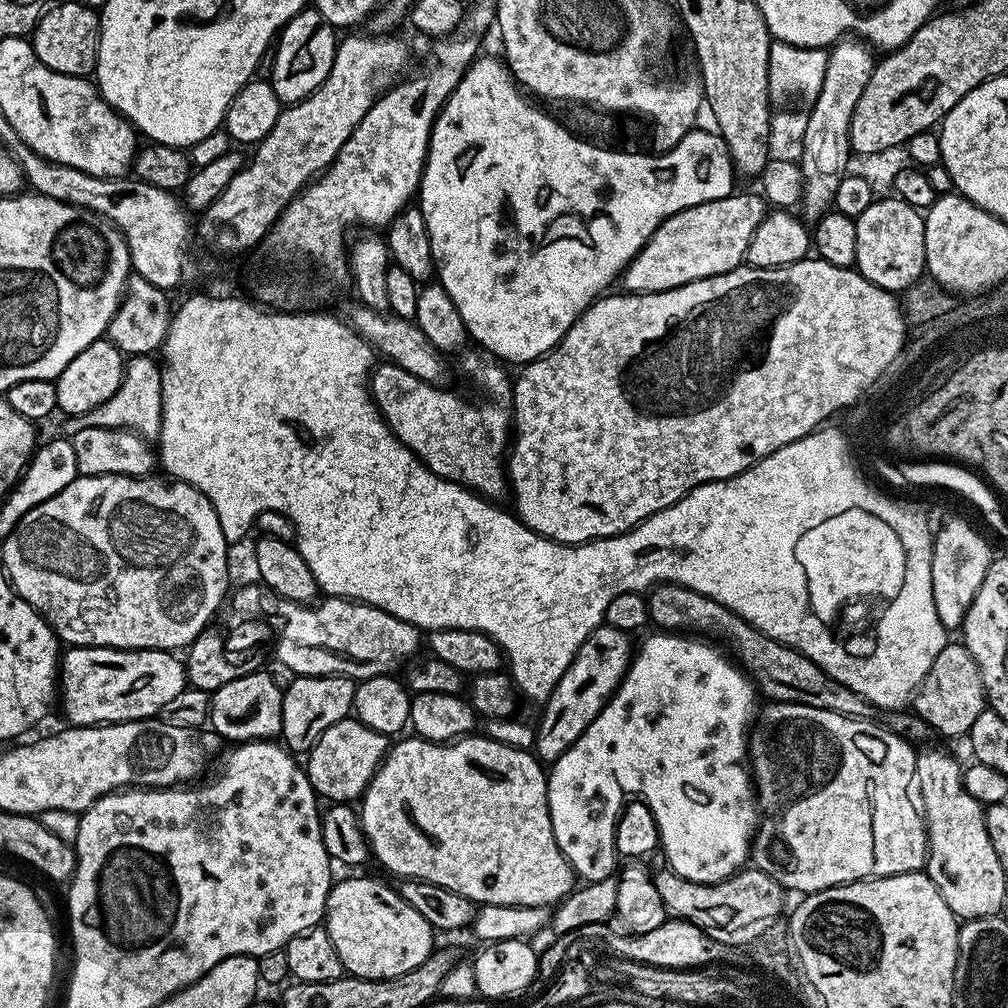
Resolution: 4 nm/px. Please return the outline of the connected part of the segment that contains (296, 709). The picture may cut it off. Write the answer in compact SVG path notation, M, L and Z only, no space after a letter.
M298 676L291 682L292 685L284 688L280 736L293 753L306 754L315 746L318 738L322 738L322 734L334 726L334 722L349 719L357 681L347 676Z

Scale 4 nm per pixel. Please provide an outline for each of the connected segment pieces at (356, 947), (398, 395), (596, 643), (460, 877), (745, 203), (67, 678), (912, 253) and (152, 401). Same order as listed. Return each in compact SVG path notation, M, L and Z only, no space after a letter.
M356 876L353 880L337 879L333 883L328 895L326 927L338 950L338 958L344 963L345 973L360 976L363 980L389 980L406 974L414 970L414 966L422 966L422 962L426 962L426 958L434 951L434 929L428 925L426 918L422 918L414 906L407 904L393 885L391 888L368 876Z
M465 351L464 356L464 372L473 380L474 383L480 387L480 392L484 395L484 401L481 402L480 408L476 404L471 404L464 396L459 396L456 392L451 392L451 387L448 386L437 386L435 384L427 384L422 382L418 378L414 378L414 374L410 374L406 370L402 370L397 364L391 362L380 362L373 367L370 373L370 391L372 393L372 401L376 404L376 410L379 412L380 416L384 421L387 422L388 428L403 442L406 447L423 460L425 466L431 470L434 474L438 474L444 480L452 480L455 484L462 484L466 488L472 489L473 492L485 497L485 498L497 498L509 491L510 485L508 483L508 478L506 475L506 453L510 448L510 425L512 424L512 385L513 381L508 380L509 369L505 367L503 363L497 362L491 355L488 354L479 354L480 356L475 356L474 353Z
M601 626L594 629L586 642L582 642L574 654L574 662L570 662L566 674L562 674L550 698L543 701L544 713L540 716L540 725L534 728L534 752L541 761L554 762L558 759L571 744L578 742L586 726L590 726L590 722L594 722L594 718L604 709L632 664L632 640L633 637L627 632Z
M469 734L455 742L411 739L397 739L389 747L388 755L380 763L380 767L376 769L374 778L368 784L368 789L364 791L358 801L360 828L364 832L364 839L368 841L368 850L374 860L377 860L386 871L393 872L396 878L421 880L422 882L430 882L434 886L446 886L446 890L454 890L458 894L462 894L476 906L501 904L502 906L548 908L559 904L569 892L573 891L578 877L554 838L550 810L548 809L548 778L545 769L540 769L542 767L541 761L531 751L503 744L487 734Z
M740 192L690 206L662 222L658 230L646 242L646 246L634 257L622 273L622 284L629 293L665 292L702 278L720 276L741 267L748 255L748 247L754 238L754 230L766 215L763 195Z
M69 647L62 656L62 704L69 725L90 728L93 724L121 724L127 720L159 717L162 706L186 687L186 668L181 657L158 648L77 648Z
M876 198L855 221L858 230L855 267L861 276L888 292L900 294L925 275L924 216L917 209L895 198Z
M151 355L127 357L124 381L120 383L118 390L114 390L114 394L110 398L106 398L106 402L102 402L102 406L81 416L71 417L67 421L67 431L73 433L83 428L128 428L134 434L141 436L143 440L159 441L160 427L162 426L162 374L160 373L160 364L152 360L155 359Z

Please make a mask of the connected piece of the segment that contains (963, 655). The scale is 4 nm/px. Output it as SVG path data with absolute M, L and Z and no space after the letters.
M945 643L938 658L934 658L934 666L930 666L926 678L922 678L922 682L916 687L916 695L912 697L910 704L915 715L928 723L933 733L964 737L971 733L978 714L986 711L986 697L982 674L970 650L966 650L963 643Z

